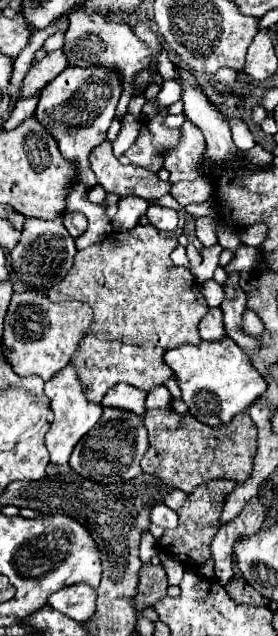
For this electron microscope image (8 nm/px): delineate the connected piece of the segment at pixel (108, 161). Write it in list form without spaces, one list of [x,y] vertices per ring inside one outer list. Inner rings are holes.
[[[106,140],[90,154],[90,168],[98,178],[98,184],[108,194],[124,196],[140,196],[144,200],[156,200],[170,192],[172,184],[162,182],[156,174],[136,168],[136,166],[122,166],[116,156],[112,154],[112,144]]]

